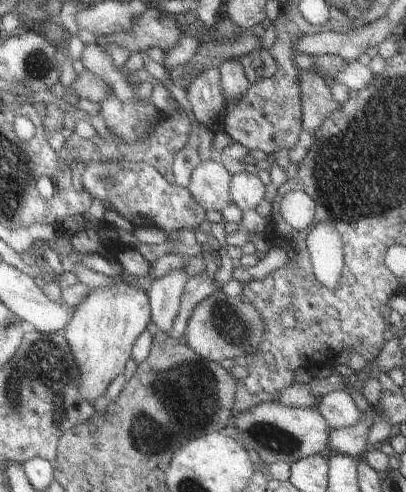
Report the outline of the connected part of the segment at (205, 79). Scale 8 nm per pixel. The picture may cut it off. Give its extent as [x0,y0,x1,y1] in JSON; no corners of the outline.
[187,66,228,132]

